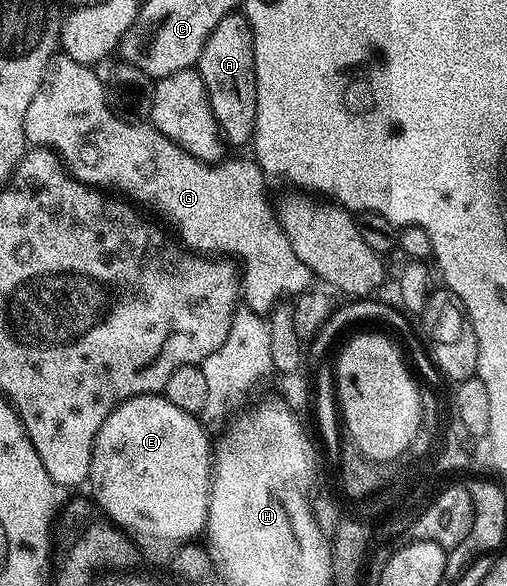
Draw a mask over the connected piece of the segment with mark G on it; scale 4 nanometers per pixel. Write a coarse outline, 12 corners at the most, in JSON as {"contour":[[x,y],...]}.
{"contour":[[51,56],[24,114],[84,184],[240,266],[245,307],[311,287],[253,159],[188,154]]}

